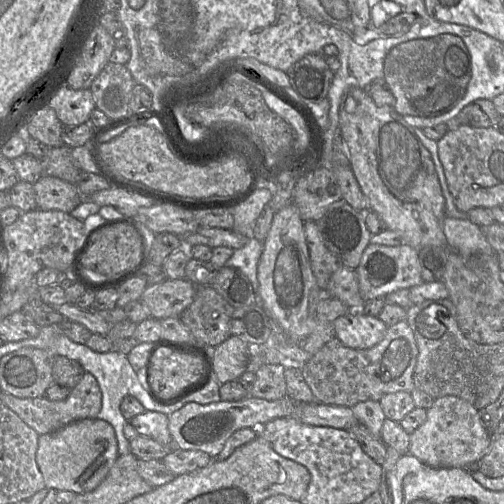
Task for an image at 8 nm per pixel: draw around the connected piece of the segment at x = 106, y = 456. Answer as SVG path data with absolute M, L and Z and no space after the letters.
M87 418L39 435L36 463L46 487L82 494L94 490L103 481L118 456L112 425L99 418Z

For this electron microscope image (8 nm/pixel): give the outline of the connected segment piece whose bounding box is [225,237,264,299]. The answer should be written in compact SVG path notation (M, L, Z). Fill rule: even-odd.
M255 237L249 238L241 248L235 249L233 255L226 261L225 266L242 271L252 283L254 292L259 299L259 282L257 277L258 263L263 252L264 243Z

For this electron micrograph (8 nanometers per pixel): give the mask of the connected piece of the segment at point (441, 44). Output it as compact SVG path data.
M440 34L393 47L385 57L383 78L395 97L393 109L399 115L433 118L447 113L463 99L471 73L470 54L462 39Z

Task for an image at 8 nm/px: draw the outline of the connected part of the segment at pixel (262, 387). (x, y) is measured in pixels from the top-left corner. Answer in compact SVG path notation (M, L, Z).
M262 364L256 368L256 377L250 395L268 401L287 396L284 364Z

